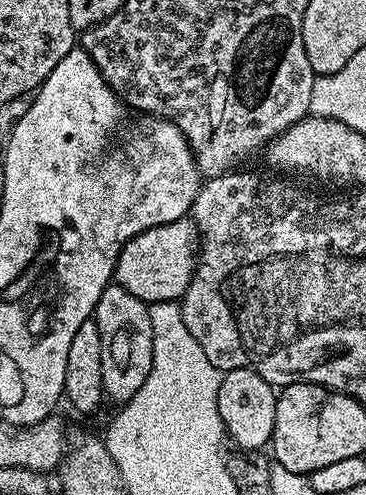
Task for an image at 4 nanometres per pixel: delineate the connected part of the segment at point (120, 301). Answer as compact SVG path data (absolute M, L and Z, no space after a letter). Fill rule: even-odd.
M109 285L98 301L94 318L98 325L98 337L102 337L102 385L104 394L109 400L113 399L116 405L123 405L142 389L142 381L152 368L152 318L148 312L149 304L142 302L134 293L126 293L118 285Z

